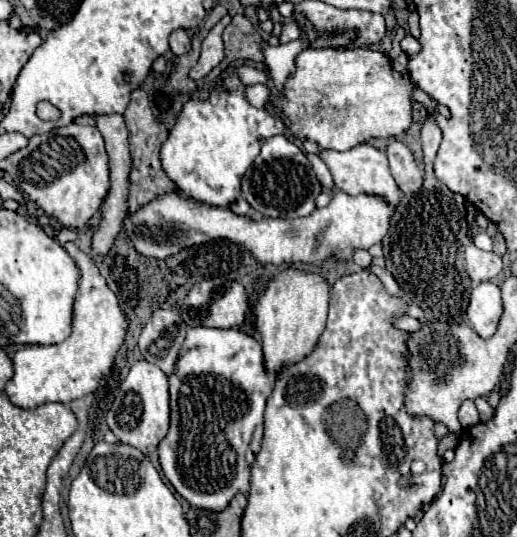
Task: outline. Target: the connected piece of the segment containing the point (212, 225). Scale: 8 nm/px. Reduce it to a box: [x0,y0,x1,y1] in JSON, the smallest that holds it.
[124,191,390,265]

